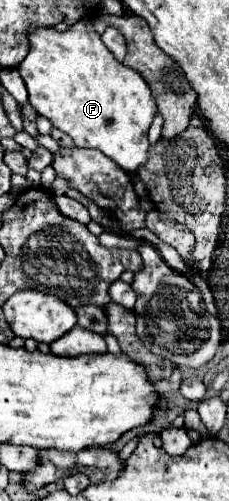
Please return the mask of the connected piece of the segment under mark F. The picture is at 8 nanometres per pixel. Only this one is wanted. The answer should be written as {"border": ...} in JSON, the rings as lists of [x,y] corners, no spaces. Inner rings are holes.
{"border":[[[89,19],[71,25],[67,31],[35,29],[29,35],[31,49],[17,67],[27,83],[29,103],[47,117],[53,127],[65,131],[77,147],[91,147],[105,153],[127,173],[147,163],[147,131],[157,115],[157,105],[145,79],[113,59]]]}

